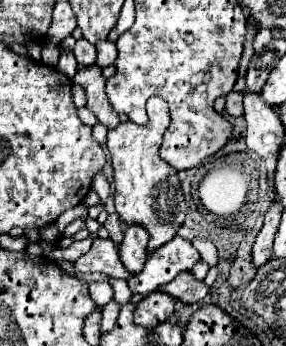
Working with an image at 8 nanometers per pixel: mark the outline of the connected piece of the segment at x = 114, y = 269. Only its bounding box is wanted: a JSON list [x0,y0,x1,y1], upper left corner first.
[75,238,131,280]

